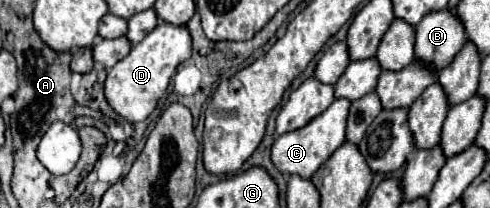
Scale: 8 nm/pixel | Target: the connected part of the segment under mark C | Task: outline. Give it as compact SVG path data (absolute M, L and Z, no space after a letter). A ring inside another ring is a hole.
M335 99L329 109L317 115L305 127L279 135L271 147L273 165L285 175L299 175L303 179L311 179L311 175L333 155L333 151L345 143L345 121L349 105L351 105L349 99Z

